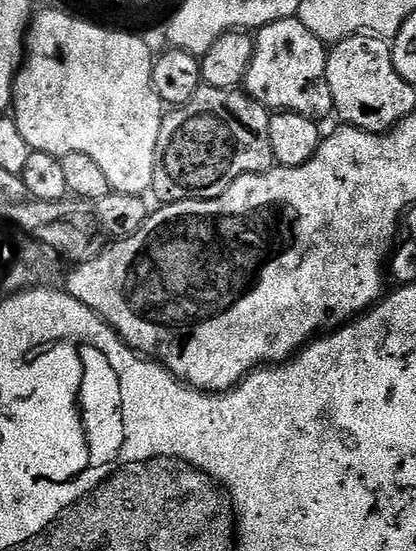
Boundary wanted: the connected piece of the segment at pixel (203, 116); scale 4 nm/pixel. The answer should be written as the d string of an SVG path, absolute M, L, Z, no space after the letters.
M201 86L190 102L173 107L164 117L162 130L158 134L151 195L156 195L157 201L166 204L183 200L209 200L218 198L238 178L268 171L274 164L270 146L271 121L269 109L253 100L245 91Z

